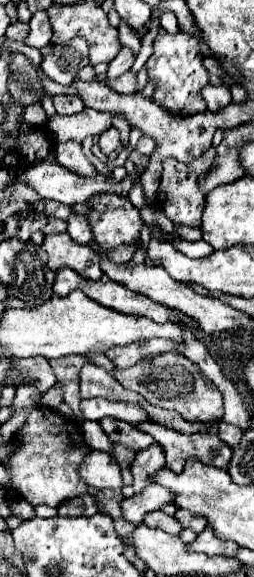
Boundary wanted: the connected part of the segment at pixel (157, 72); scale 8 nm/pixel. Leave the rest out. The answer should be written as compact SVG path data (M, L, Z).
M159 29L155 43L153 43L153 55L147 61L149 77L157 83L153 101L163 105L169 111L175 113L201 113L207 109L205 99L201 97L201 89L209 83L209 71L201 65L201 53L195 43L185 45L185 33L167 35L163 29Z

